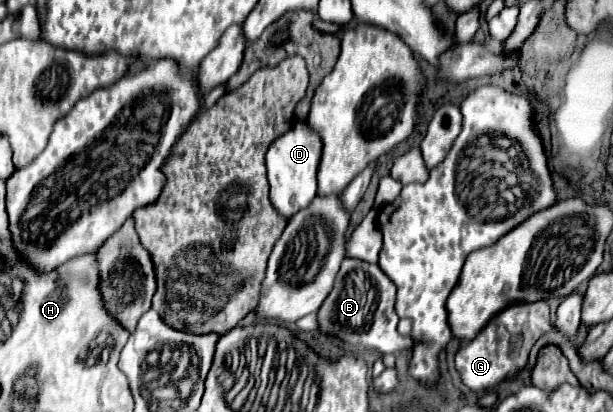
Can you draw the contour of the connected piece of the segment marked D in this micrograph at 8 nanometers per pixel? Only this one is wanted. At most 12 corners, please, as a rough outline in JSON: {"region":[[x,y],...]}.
{"region":[[296,122],[266,154],[270,202],[292,218],[318,188],[322,140]]}

